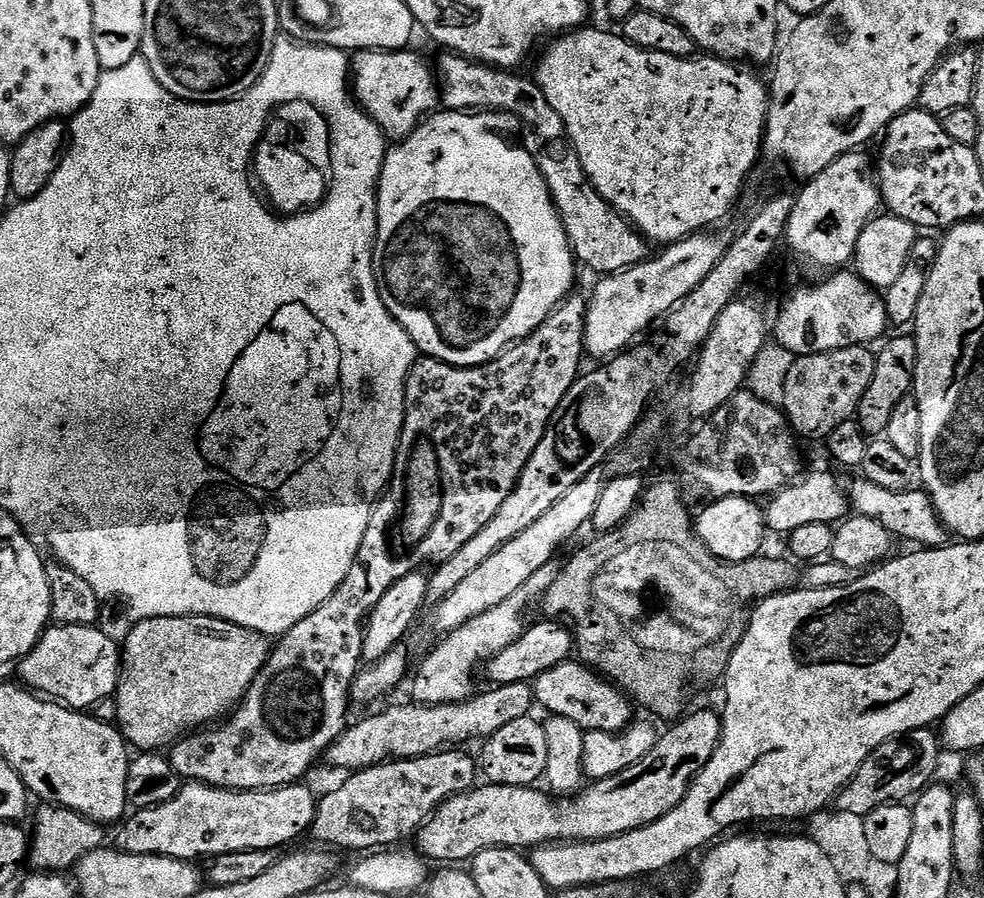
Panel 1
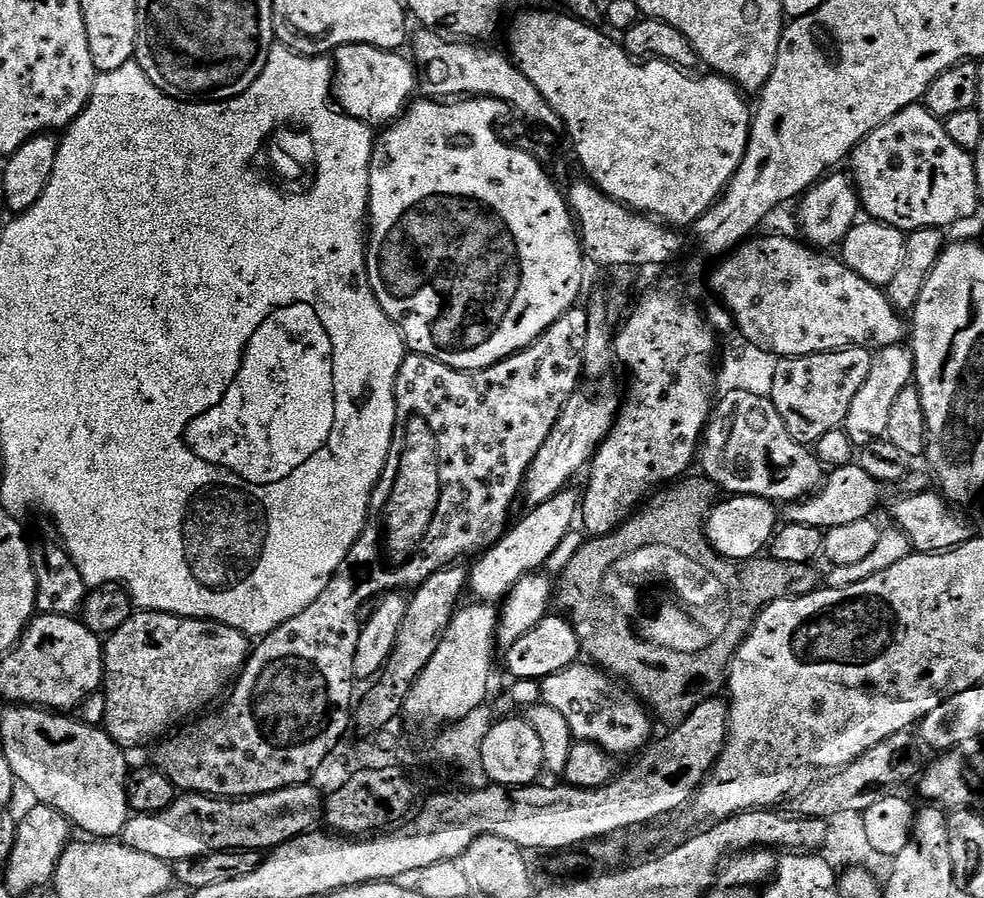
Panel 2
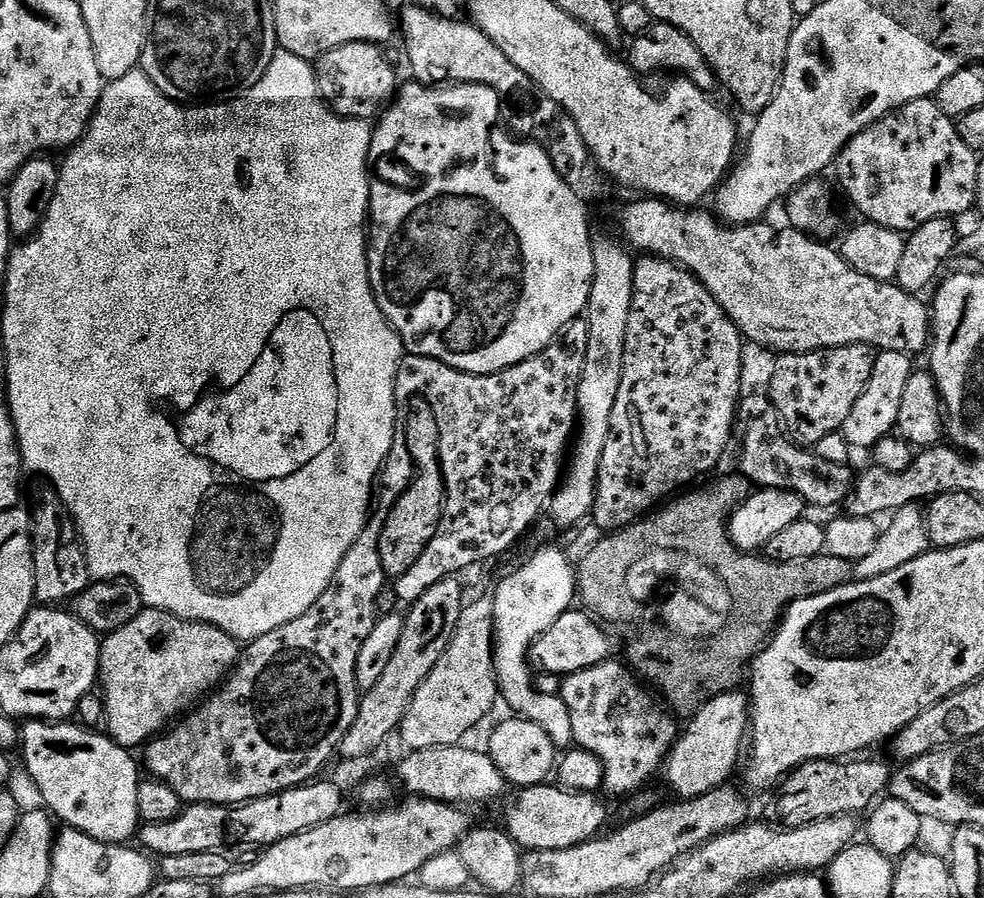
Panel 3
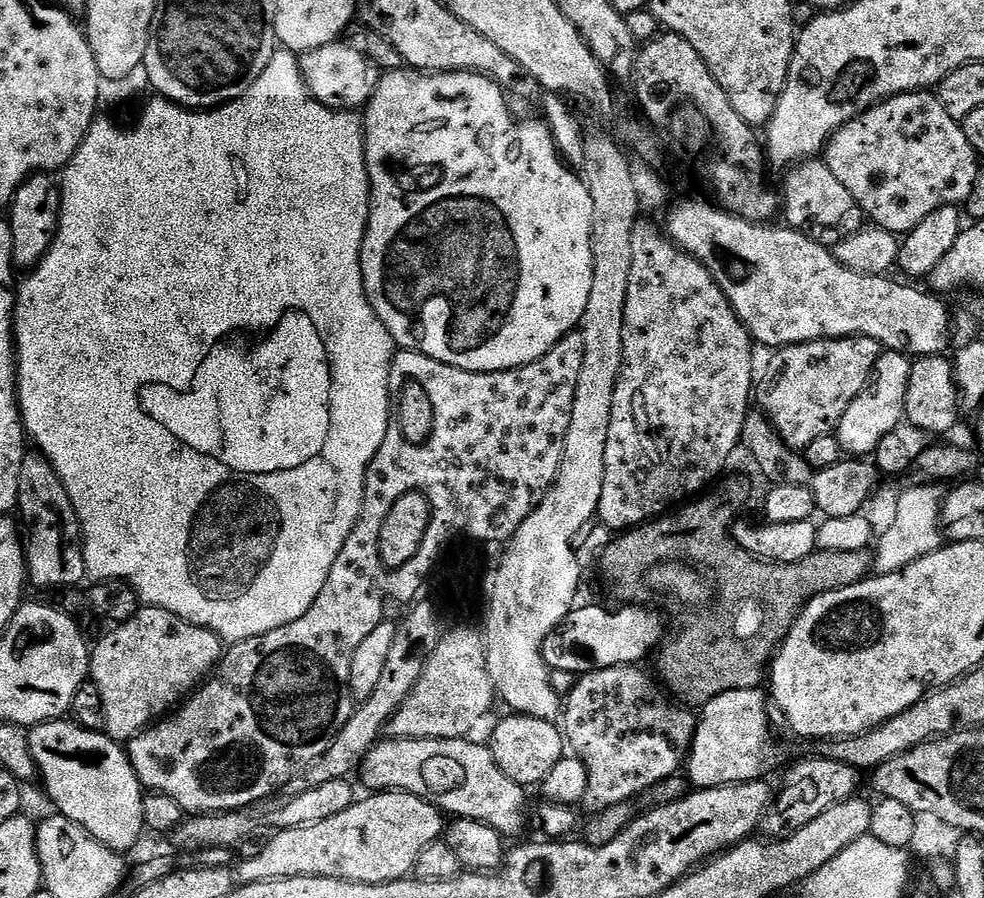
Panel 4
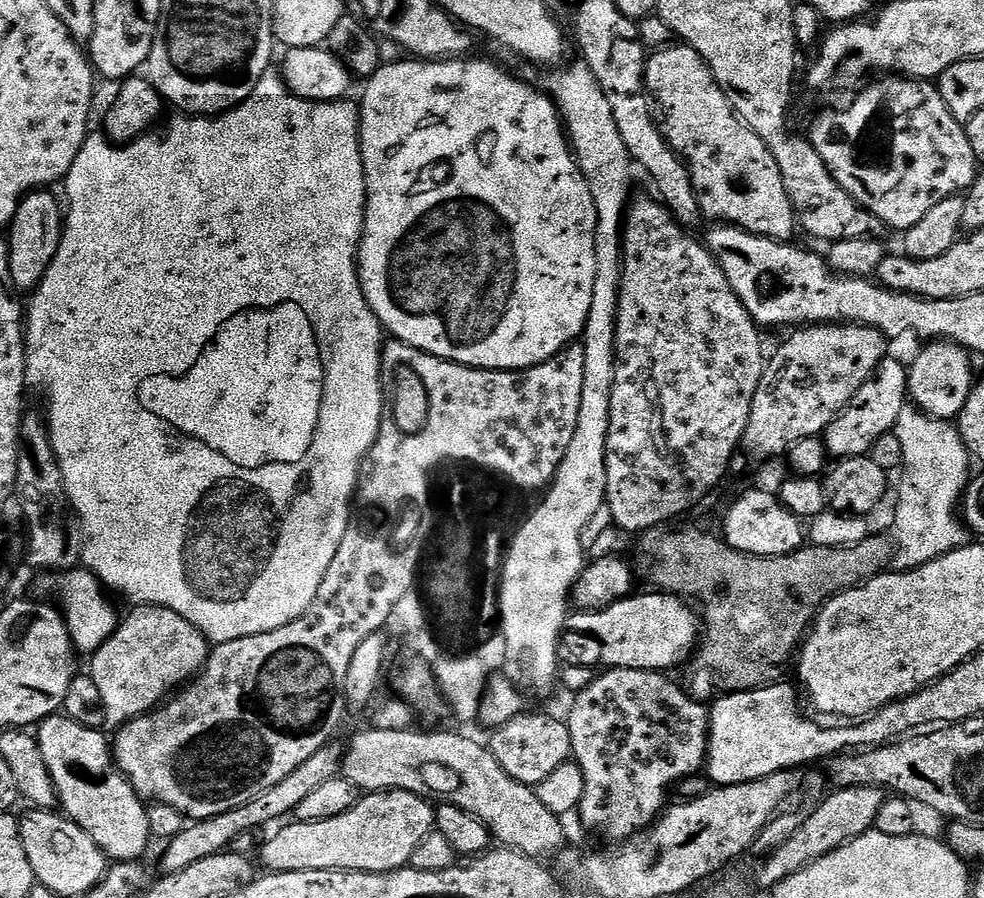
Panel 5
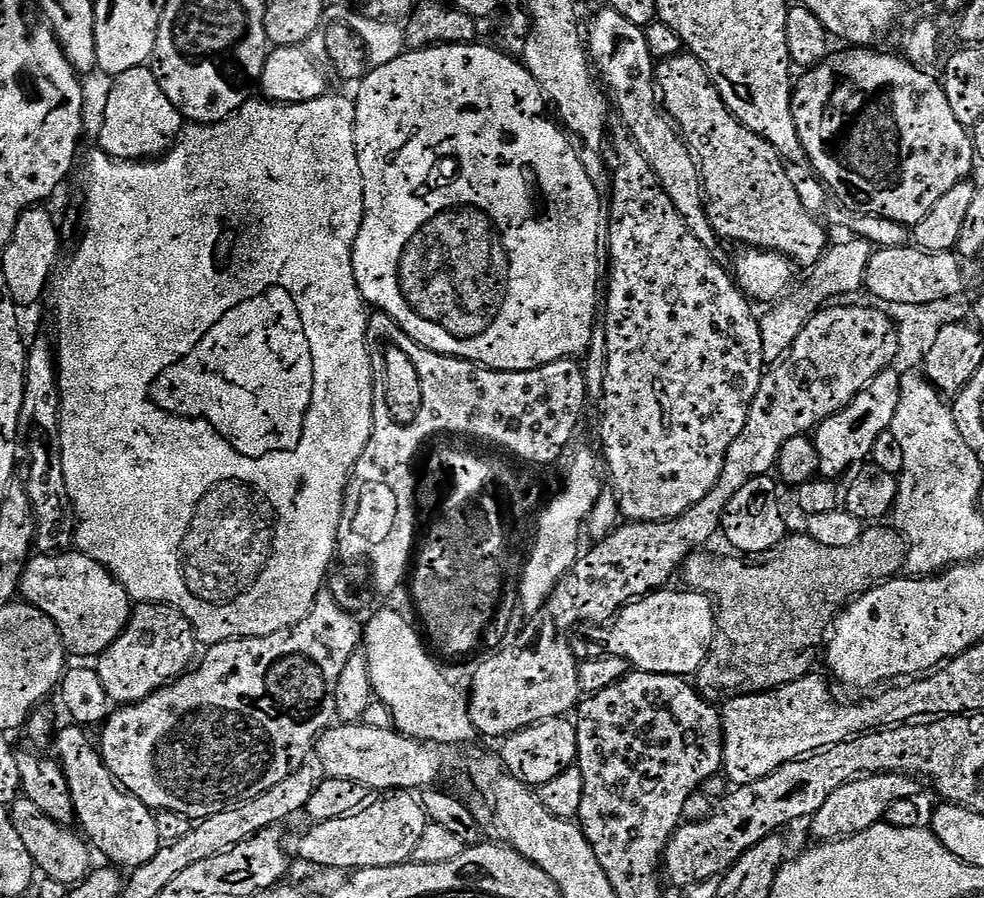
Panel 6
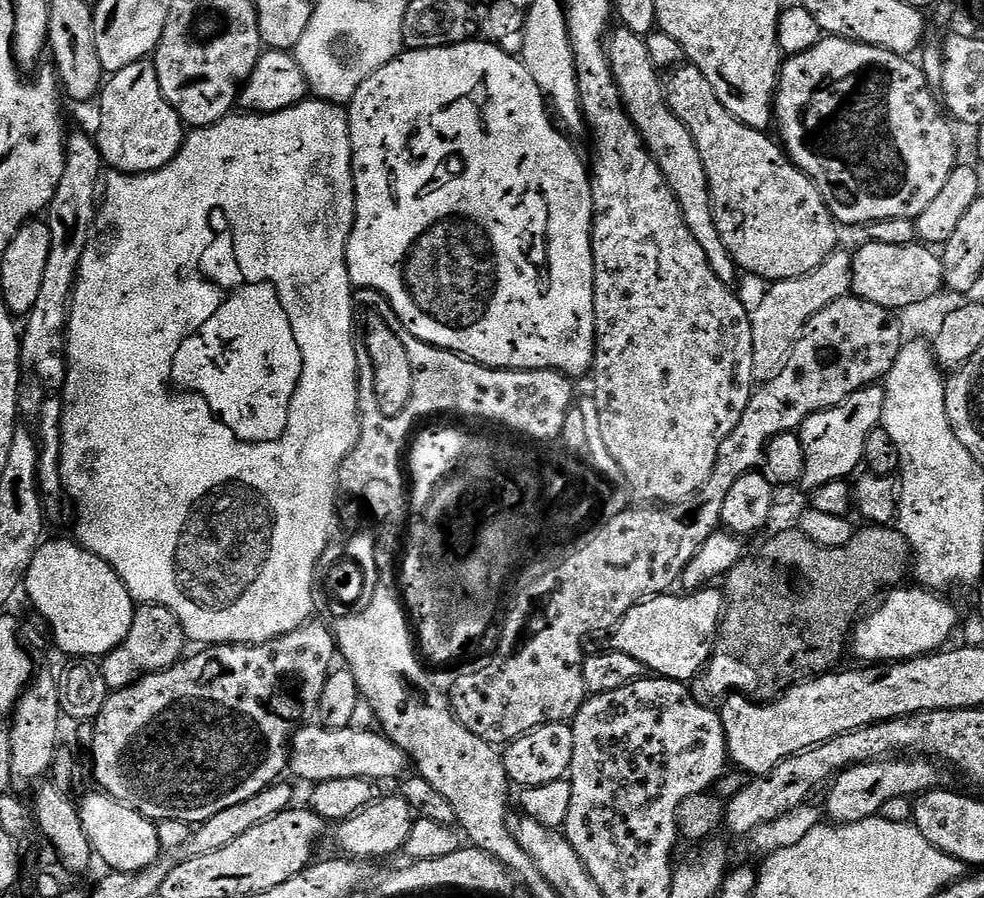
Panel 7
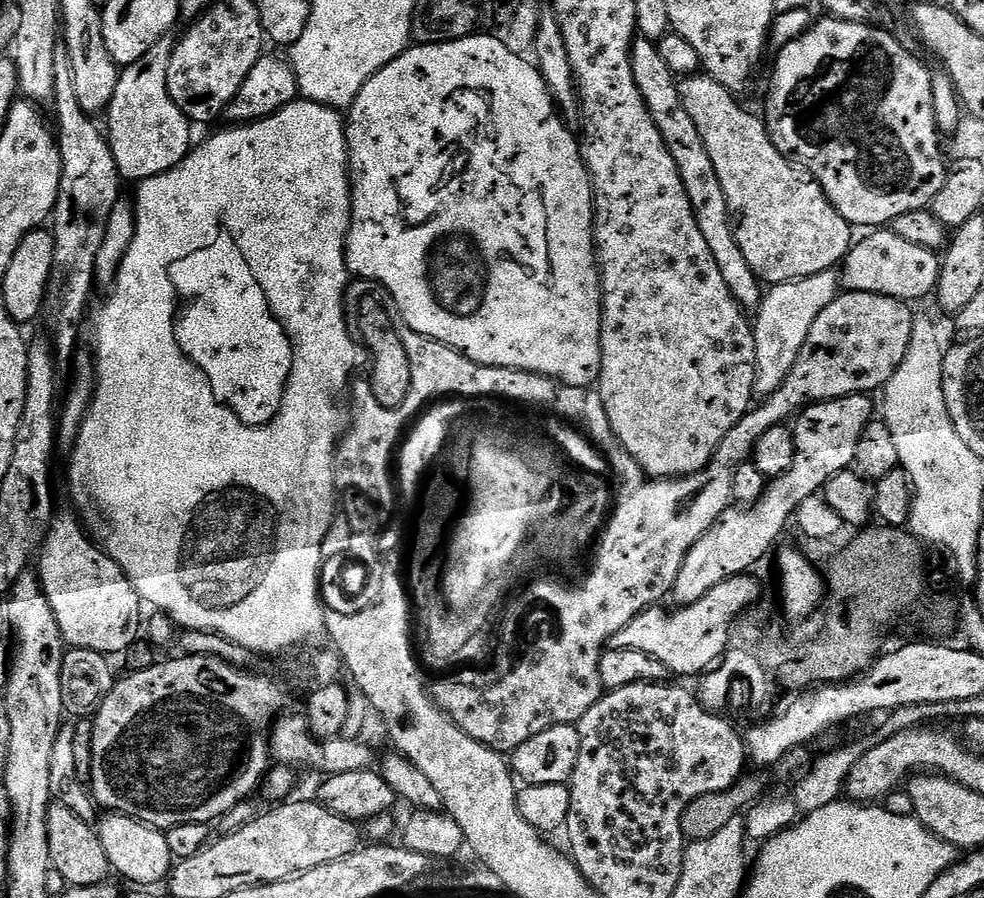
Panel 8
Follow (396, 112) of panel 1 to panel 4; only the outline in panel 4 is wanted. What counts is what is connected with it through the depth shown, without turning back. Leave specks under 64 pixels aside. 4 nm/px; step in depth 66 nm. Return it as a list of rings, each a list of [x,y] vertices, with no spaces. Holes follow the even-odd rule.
[[[337,42],[318,46],[318,50],[299,53],[300,73],[312,96],[328,108],[349,110],[363,109],[378,86],[382,72],[376,69],[376,64],[368,60],[364,52],[359,52],[352,44]]]

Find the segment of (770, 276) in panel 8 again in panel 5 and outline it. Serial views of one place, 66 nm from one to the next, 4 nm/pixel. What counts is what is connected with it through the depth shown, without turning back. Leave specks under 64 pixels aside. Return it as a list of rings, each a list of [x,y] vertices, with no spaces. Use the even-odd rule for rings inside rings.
[[[672,42],[657,48],[644,61],[644,86],[655,107],[664,111],[662,131],[665,140],[688,165],[701,217],[708,219],[709,216],[712,222],[731,224],[733,228],[741,228],[755,236],[791,241],[795,237],[792,235],[798,232],[798,225],[778,162],[762,138],[746,127],[744,121],[732,111],[722,86],[718,86],[704,59],[683,42]]]

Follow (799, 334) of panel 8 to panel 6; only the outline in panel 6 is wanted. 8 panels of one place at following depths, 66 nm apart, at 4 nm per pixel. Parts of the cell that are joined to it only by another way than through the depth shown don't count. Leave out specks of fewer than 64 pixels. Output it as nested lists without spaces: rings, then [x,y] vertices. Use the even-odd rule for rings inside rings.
[[[861,238],[851,239],[844,240],[841,244],[829,243],[822,258],[818,258],[818,262],[811,265],[809,272],[812,273],[805,278],[804,284],[798,285],[799,283],[797,283],[791,291],[781,296],[769,307],[772,309],[765,316],[759,317],[765,361],[779,362],[783,360],[792,348],[794,338],[802,332],[806,322],[810,322],[810,318],[815,312],[819,312],[821,308],[831,305],[841,298],[851,297],[848,296],[851,292],[861,291],[864,288],[866,270],[870,266],[874,246],[870,241]]]

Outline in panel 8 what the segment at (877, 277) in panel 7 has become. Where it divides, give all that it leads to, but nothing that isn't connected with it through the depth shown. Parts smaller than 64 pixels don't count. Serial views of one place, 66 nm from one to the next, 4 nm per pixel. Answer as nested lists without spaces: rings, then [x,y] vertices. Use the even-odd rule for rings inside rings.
[[[872,230],[861,236],[864,237],[853,243],[838,272],[843,291],[880,294],[905,302],[935,293],[941,257],[933,249],[914,246],[914,242],[906,242],[906,238],[898,238],[890,230]]]

